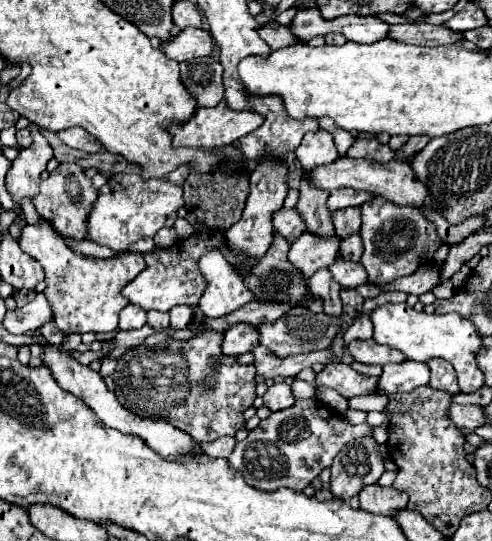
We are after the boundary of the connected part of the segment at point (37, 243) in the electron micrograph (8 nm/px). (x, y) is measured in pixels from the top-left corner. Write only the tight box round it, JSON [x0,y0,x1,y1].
[20,219,146,333]

